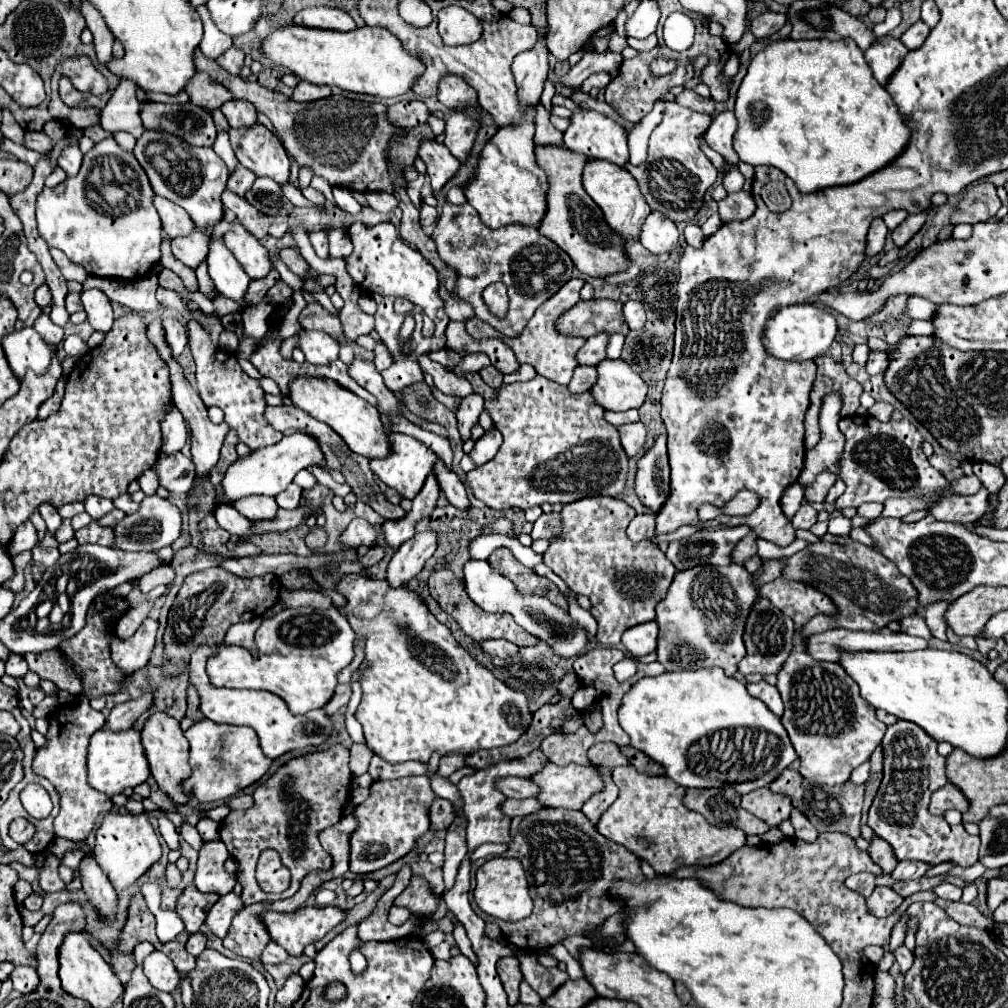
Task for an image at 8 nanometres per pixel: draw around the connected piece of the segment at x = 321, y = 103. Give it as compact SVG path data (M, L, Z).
M196 50L196 56L194 56L194 64L200 72L206 72L210 74L212 80L224 84L236 98L244 98L248 102L252 102L256 106L258 112L266 114L274 128L278 130L280 138L282 138L282 144L286 148L288 154L294 156L294 160L300 164L300 166L312 166L314 174L326 178L332 186L342 186L342 188L348 188L348 190L358 190L358 192L388 192L388 194L394 194L396 186L390 178L390 162L388 162L388 146L392 142L392 138L398 138L400 134L400 128L392 126L388 122L388 106L382 104L382 102L360 102L360 100L350 100L342 94L332 94L324 100L316 100L316 102L294 102L290 98L286 98L284 94L280 92L274 92L274 90L268 90L256 82L248 82L248 80L242 80L240 76L232 76L228 72L224 72L224 68L220 68L216 64L216 60L210 60L206 58L200 50Z

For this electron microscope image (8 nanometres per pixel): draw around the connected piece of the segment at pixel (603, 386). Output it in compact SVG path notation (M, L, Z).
M608 360L596 366L598 382L590 390L596 402L604 410L624 412L630 408L640 408L646 400L648 386L646 382L632 372L624 360Z

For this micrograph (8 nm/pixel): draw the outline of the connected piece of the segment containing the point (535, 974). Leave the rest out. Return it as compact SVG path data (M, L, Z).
M520 952L518 954L520 960L520 968L524 974L524 980L540 994L540 998L550 998L556 988L560 988L560 984L564 984L568 980L568 974L558 970L558 968L544 968L538 964L536 954L530 952Z

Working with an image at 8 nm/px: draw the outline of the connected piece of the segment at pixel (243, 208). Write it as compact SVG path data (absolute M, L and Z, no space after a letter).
M224 190L222 194L222 202L228 210L232 210L236 214L236 218L242 222L242 226L254 234L258 240L262 240L264 236L268 236L268 226L270 226L270 220L268 216L260 214L254 206L250 206L242 196L238 194L232 194L230 190Z

